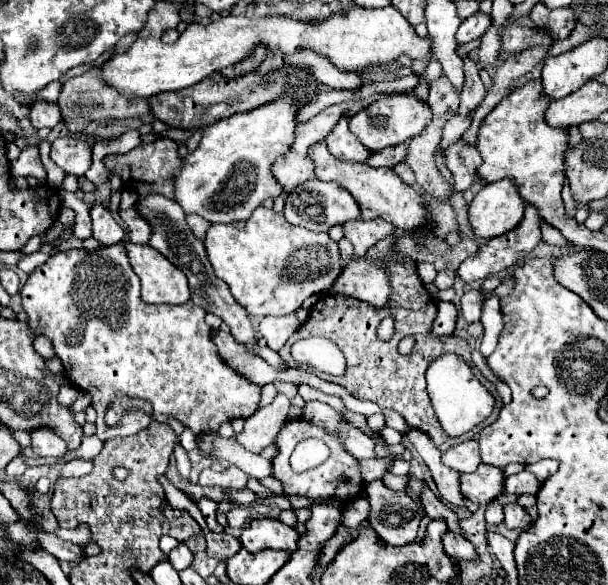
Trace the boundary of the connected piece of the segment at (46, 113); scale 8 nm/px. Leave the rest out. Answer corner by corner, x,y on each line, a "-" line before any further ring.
35,100
31,106
31,122
35,128
53,128
61,120
61,108
57,102
47,102
47,100

